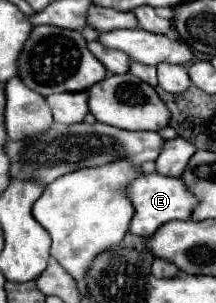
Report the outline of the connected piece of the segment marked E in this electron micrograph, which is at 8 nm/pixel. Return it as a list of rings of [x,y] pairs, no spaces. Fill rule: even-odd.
[[[142,174],[128,186],[126,194],[136,210],[130,224],[130,232],[144,238],[150,238],[166,222],[190,220],[192,210],[198,204],[198,198],[194,198],[194,194],[186,188],[186,184],[180,178],[170,178],[162,174]]]

